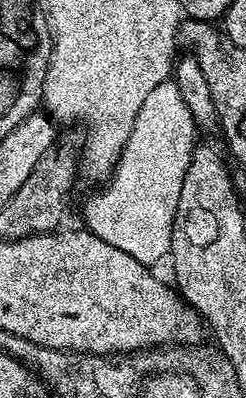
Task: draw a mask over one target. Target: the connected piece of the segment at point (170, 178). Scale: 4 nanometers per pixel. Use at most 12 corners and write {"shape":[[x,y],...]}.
{"shape":[[153,87],[82,224],[155,267],[171,252],[197,126]]}

